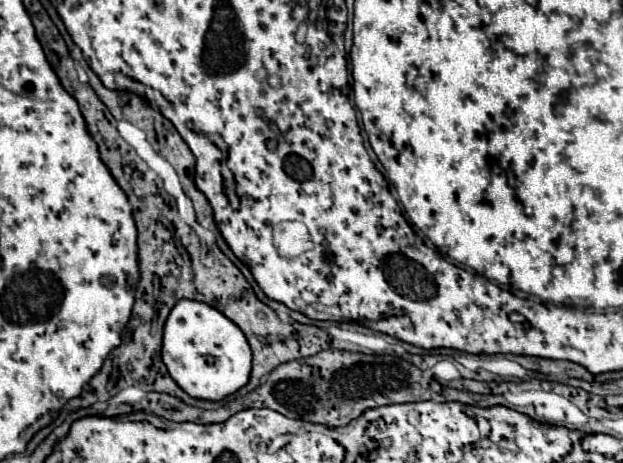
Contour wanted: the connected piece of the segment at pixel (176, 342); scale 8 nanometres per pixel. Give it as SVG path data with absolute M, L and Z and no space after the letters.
M180 300L166 324L162 336L162 362L172 380L192 398L222 400L248 384L252 370L252 352L242 330L216 308L196 302Z

